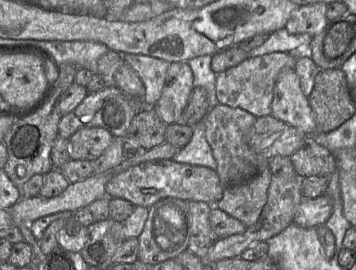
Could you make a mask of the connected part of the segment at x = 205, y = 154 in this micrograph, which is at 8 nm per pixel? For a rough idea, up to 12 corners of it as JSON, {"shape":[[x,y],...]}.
{"shape":[[204,119],[192,126],[190,142],[173,156],[179,163],[216,171]]}

